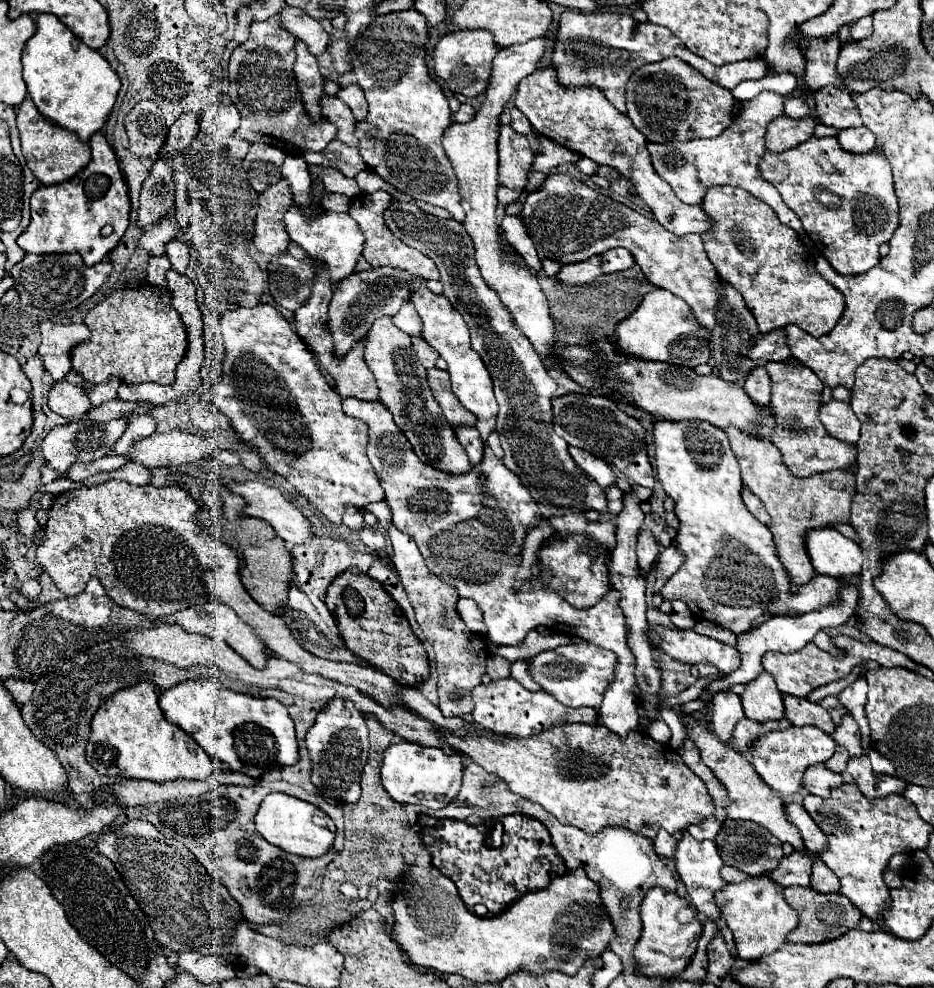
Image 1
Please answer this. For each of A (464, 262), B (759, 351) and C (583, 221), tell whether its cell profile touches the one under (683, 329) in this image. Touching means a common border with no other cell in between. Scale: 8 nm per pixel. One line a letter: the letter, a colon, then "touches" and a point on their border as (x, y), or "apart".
A: apart
B: touches (709, 342)
C: touches (686, 303)

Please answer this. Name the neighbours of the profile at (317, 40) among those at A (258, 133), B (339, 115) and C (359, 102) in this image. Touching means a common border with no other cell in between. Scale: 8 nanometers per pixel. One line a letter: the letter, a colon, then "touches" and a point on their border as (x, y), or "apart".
A: touches (286, 28)
B: apart
C: apart

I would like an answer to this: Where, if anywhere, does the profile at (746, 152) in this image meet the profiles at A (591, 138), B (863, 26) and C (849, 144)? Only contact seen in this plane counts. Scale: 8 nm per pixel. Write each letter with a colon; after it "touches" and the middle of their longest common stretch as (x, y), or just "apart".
A: touches (665, 181)
B: apart
C: apart

